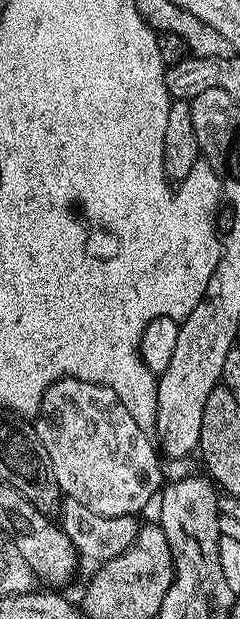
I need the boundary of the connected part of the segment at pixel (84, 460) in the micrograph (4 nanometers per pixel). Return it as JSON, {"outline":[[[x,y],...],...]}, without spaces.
{"outline":[[[61,377],[58,381],[53,381],[53,383],[42,392],[42,400],[38,402],[38,411],[33,418],[32,424],[34,430],[38,432],[40,443],[44,443],[44,451],[50,460],[50,467],[54,474],[57,488],[61,490],[66,497],[76,499],[76,503],[84,503],[84,507],[88,507],[88,511],[96,511],[96,515],[104,515],[105,517],[124,515],[125,517],[132,517],[141,514],[141,509],[149,503],[153,495],[155,498],[155,495],[163,488],[163,466],[160,464],[160,457],[156,452],[155,442],[148,436],[147,430],[141,429],[136,423],[136,419],[132,419],[130,405],[127,404],[127,402],[122,402],[118,396],[120,396],[119,390],[109,389],[107,385],[97,385],[96,383],[88,383],[80,379]]]}

